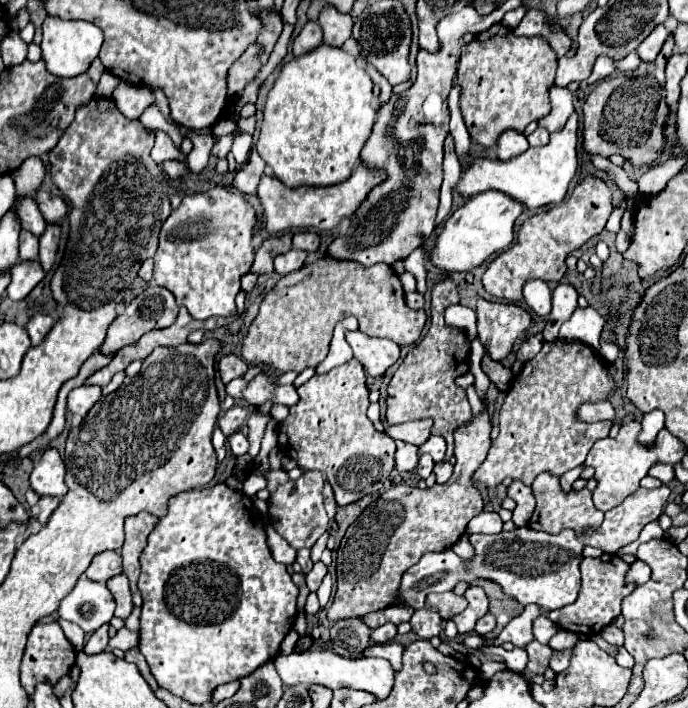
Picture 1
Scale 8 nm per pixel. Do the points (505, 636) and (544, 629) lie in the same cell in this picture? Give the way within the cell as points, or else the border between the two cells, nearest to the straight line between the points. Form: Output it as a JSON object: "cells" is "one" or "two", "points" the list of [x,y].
{"cells":"two","points":[[535,639],[533,633],[533,623],[536,621],[536,618],[539,618],[543,613]]}

